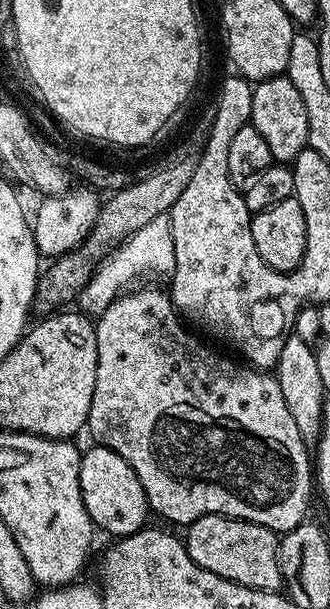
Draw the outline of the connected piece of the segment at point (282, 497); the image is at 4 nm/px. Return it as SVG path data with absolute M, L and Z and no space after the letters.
M141 291L138 295L131 294L132 293L122 294L120 298L116 299L114 303L110 304L110 306L100 314L100 317L95 323L95 330L97 332L97 372L95 373L95 393L91 397L91 409L89 410L87 431L90 431L90 433L97 438L94 440L96 440L100 446L111 448L116 455L123 457L123 461L127 461L131 465L131 469L137 474L139 481L145 490L145 502L148 510L150 512L158 511L163 518L170 519L173 523L188 525L194 523L199 517L207 517L208 515L225 515L229 519L245 519L249 523L258 523L272 531L284 533L289 531L292 527L297 527L299 524L306 522L307 515L305 515L305 510L309 507L309 479L311 483L311 455L310 452L309 455L305 452L307 442L301 435L299 427L295 423L295 419L292 417L290 410L287 409L287 401L284 400L283 393L280 392L280 385L277 384L276 378L269 373L260 373L253 369L248 369L249 371L247 371L243 367L236 367L231 360L224 359L221 355L216 355L216 353L209 347L204 347L204 345L196 339L196 337L198 338L196 334L193 334L194 336L188 335L188 333L185 332L186 324L179 318L178 312L175 310L168 294L160 295L157 291Z

